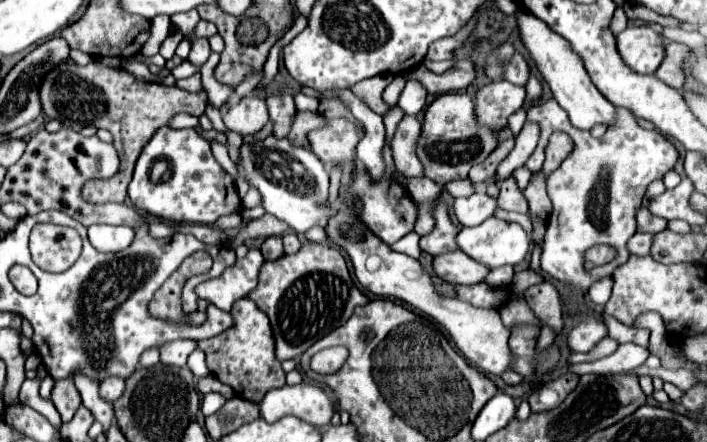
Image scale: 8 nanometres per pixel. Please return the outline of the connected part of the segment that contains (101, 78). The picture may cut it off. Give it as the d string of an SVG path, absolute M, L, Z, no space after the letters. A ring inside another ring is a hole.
M68 59L42 77L40 103L42 113L48 119L58 119L62 125L82 129L84 125L94 123L94 127L108 129L112 133L114 147L120 157L118 175L108 181L86 181L82 187L82 197L92 203L124 203L126 187L132 179L134 163L142 147L150 141L154 131L166 125L176 113L184 111L196 117L202 115L206 109L206 91L188 93L178 87L140 81L122 67L106 67L100 61L90 61L88 65L80 67L72 59Z

